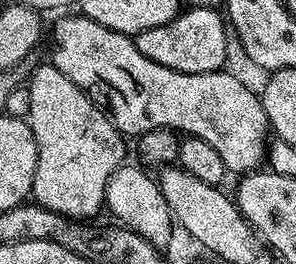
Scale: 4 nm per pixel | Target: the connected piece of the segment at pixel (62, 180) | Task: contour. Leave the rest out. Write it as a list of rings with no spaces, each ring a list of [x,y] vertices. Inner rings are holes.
[[[52,63],[42,65],[30,77],[30,114],[28,114],[30,130],[36,139],[36,151],[38,158],[36,159],[36,175],[34,176],[34,191],[32,194],[33,200],[39,205],[43,205],[48,211],[59,213],[71,219],[86,219],[82,217],[94,217],[98,212],[103,212],[106,203],[106,188],[108,187],[108,179],[112,179],[112,175],[120,168],[127,160],[126,145],[123,134],[118,132],[118,128],[109,116],[99,106],[95,105],[94,100],[84,92],[80,87],[76,87],[76,83],[72,83],[72,79],[68,79],[68,75],[64,75]]]

